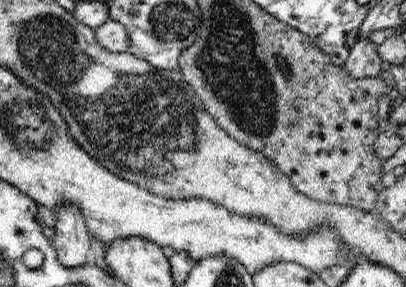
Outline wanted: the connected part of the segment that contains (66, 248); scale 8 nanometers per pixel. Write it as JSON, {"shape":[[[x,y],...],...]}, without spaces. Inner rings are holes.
{"shape":[[[59,206],[53,213],[55,235],[51,244],[56,248],[58,263],[67,270],[83,267],[91,248],[85,219],[73,207]]]}

